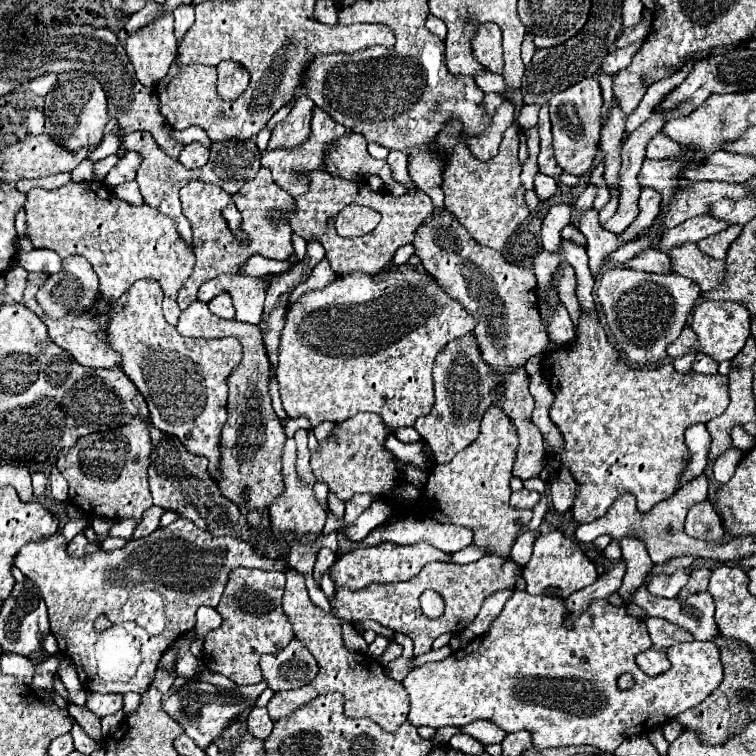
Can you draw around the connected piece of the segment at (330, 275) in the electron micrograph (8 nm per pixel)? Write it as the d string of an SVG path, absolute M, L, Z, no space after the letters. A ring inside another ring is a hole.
M324 258L324 260L320 260L314 268L312 268L312 272L310 272L310 276L306 278L306 282L302 282L300 286L296 286L294 290L292 290L292 294L290 294L290 298L288 298L288 304L294 304L304 292L308 292L308 290L322 290L322 288L326 288L328 284L332 284L332 282L336 282L340 276L338 274L334 274L334 270L330 268L330 262Z

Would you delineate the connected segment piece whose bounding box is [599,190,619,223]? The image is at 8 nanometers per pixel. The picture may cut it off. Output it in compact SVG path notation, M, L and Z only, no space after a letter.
M613 190L610 192L610 200L606 206L599 212L600 223L605 223L610 219L616 212L618 206L619 192Z

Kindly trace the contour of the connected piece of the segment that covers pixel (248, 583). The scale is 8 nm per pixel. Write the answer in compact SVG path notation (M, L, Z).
M236 568L230 572L222 600L216 606L224 622L204 638L202 662L210 672L224 674L238 686L258 684L262 680L258 666L260 656L266 652L280 652L294 638L292 624L282 610L284 584L286 578L282 572L260 572L250 568Z

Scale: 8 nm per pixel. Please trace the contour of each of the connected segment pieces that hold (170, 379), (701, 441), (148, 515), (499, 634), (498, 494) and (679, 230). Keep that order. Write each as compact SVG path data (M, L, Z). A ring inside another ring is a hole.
M144 279L136 281L129 290L124 293L112 306L112 312L108 312L106 322L106 336L108 344L120 354L122 358L122 372L136 384L136 388L142 392L142 396L148 402L150 408L150 420L156 428L160 428L166 434L178 436L180 442L194 454L206 456L210 462L210 474L216 478L220 474L220 434L226 422L226 396L228 386L226 378L232 372L232 368L240 362L242 346L234 337L214 338L186 338L176 332L172 324L168 324L162 316L162 288L154 280Z
M704 424L690 426L686 432L686 444L690 446L692 458L688 464L688 474L684 478L692 480L692 478L700 476L708 466L708 450L710 450L712 438L710 438L710 432L706 430L706 426Z
M160 506L148 508L148 510L144 512L144 516L142 516L142 522L136 526L132 538L142 538L142 536L152 534L152 532L160 526L160 516L162 516L162 514L164 514L164 508L160 508Z
M516 590L514 596L508 600L508 604L504 606L504 610L500 612L500 616L496 618L496 624L492 624L492 628L484 634L484 636L476 636L466 648L452 652L448 658L440 660L440 662L426 662L414 670L408 672L408 676L402 680L408 696L410 696L410 716L408 720L414 726L432 726L432 728L442 728L442 726L464 726L472 720L492 720L494 724L498 724L500 728L504 728L506 732L516 732L516 730L528 730L532 732L534 738L534 746L544 750L544 748L556 748L556 746L580 746L580 744L592 744L604 752L614 752L628 736L634 734L648 734L652 728L658 728L660 724L666 724L668 720L676 718L680 712L690 710L694 706L698 706L716 686L720 686L722 680L722 662L720 662L720 650L716 648L716 644L712 642L700 642L700 640L692 640L692 642L680 642L674 644L668 650L668 658L670 658L670 670L666 670L664 674L658 676L648 676L644 674L638 664L636 664L636 656L644 650L650 648L650 636L648 636L648 628L642 620L632 618L626 608L616 608L612 606L608 600L594 600L590 604L590 608L576 620L576 624L572 628L564 626L564 614L566 614L566 606L564 600L560 598L552 598L552 596L532 596L526 590ZM630 672L636 680L636 684L630 690L620 690L616 686L616 680L620 674Z
M498 382L494 386L494 400L492 406L486 410L482 424L480 424L480 434L478 438L458 452L452 462L434 466L428 472L428 484L422 488L422 504L426 510L426 516L430 516L438 524L460 524L460 526L470 526L474 530L472 544L478 548L488 550L488 554L496 554L504 560L512 560L510 550L516 542L516 538L522 534L522 528L532 520L532 510L514 510L508 500L510 500L510 478L512 478L512 466L518 454L518 432L510 416L502 408L502 396L504 396L504 382Z
M708 214L696 216L692 220L686 220L684 224L668 228L668 232L664 232L662 238L660 238L660 250L670 252L672 248L678 248L686 242L700 242L706 236L718 234L726 226L728 224L716 224L716 220L712 220Z

